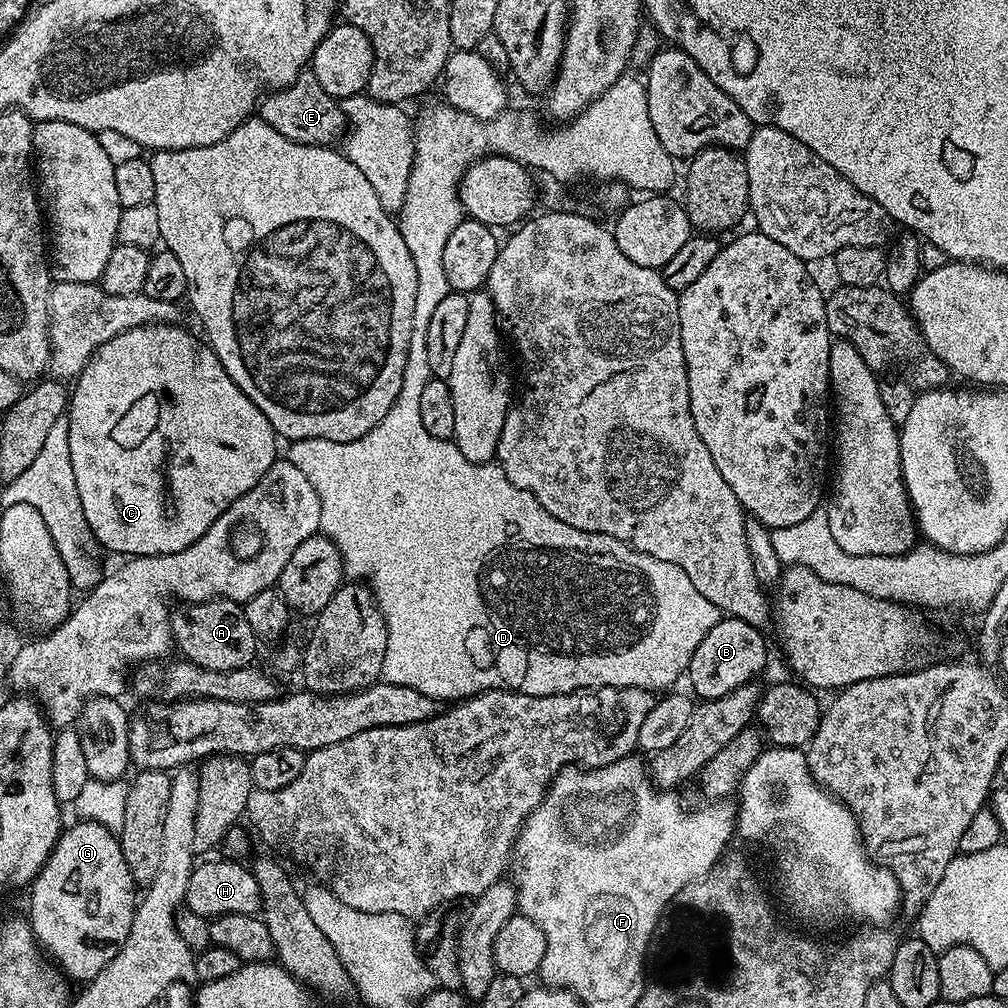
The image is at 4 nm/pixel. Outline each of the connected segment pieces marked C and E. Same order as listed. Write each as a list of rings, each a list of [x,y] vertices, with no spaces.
[[[176,322],[143,324],[110,338],[110,342],[98,346],[88,365],[76,377],[70,392],[66,413],[70,426],[70,462],[74,466],[74,482],[78,482],[78,498],[82,498],[82,514],[86,514],[86,522],[97,545],[101,549],[121,552],[124,558],[174,554],[178,550],[186,550],[186,546],[198,542],[198,538],[202,538],[202,534],[214,526],[217,518],[233,502],[249,492],[278,459],[278,437],[266,414],[262,414],[262,410],[258,410],[258,406],[254,406],[254,402],[250,402],[250,398],[246,398],[246,394],[233,382],[230,374],[226,374],[214,350],[199,335],[191,336],[180,326]]]
[[[311,70],[300,72],[293,84],[269,91],[258,105],[258,116],[274,126],[278,134],[299,144],[331,145],[332,139],[339,134],[340,127],[342,132],[346,124],[346,117],[339,103],[325,94],[322,86],[318,86],[318,78],[314,78]]]

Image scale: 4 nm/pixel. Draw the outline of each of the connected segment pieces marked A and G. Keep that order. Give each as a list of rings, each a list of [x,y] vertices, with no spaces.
[[[207,600],[198,604],[181,603],[170,612],[173,643],[186,660],[210,670],[238,670],[249,667],[256,656],[258,637],[254,634],[250,622],[246,621],[243,605],[235,600]]]
[[[80,820],[73,828],[65,827],[56,839],[48,861],[32,881],[30,891],[32,901],[28,904],[26,919],[32,925],[36,943],[49,957],[53,956],[51,959],[69,981],[93,980],[111,962],[114,954],[118,954],[122,942],[126,942],[138,903],[138,886],[132,881],[119,839],[106,830],[106,826],[95,824],[92,820]]]

